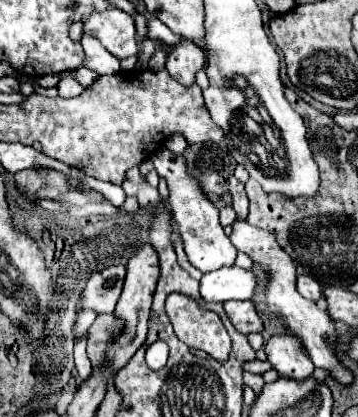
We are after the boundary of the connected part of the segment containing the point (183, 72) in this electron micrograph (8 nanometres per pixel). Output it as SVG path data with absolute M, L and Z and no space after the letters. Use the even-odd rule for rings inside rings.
M183 41L179 45L173 45L171 55L167 57L167 71L181 85L191 87L195 83L197 71L203 67L203 63L205 63L205 55L201 53L201 49L191 41Z

